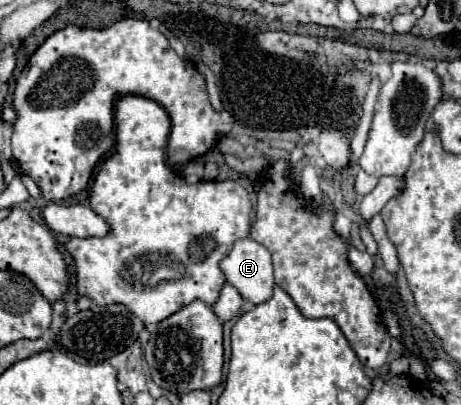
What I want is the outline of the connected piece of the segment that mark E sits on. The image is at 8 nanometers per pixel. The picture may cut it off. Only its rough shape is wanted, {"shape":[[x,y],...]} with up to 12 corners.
{"shape":[[241,239],[221,269],[245,301],[275,287],[271,253]]}

